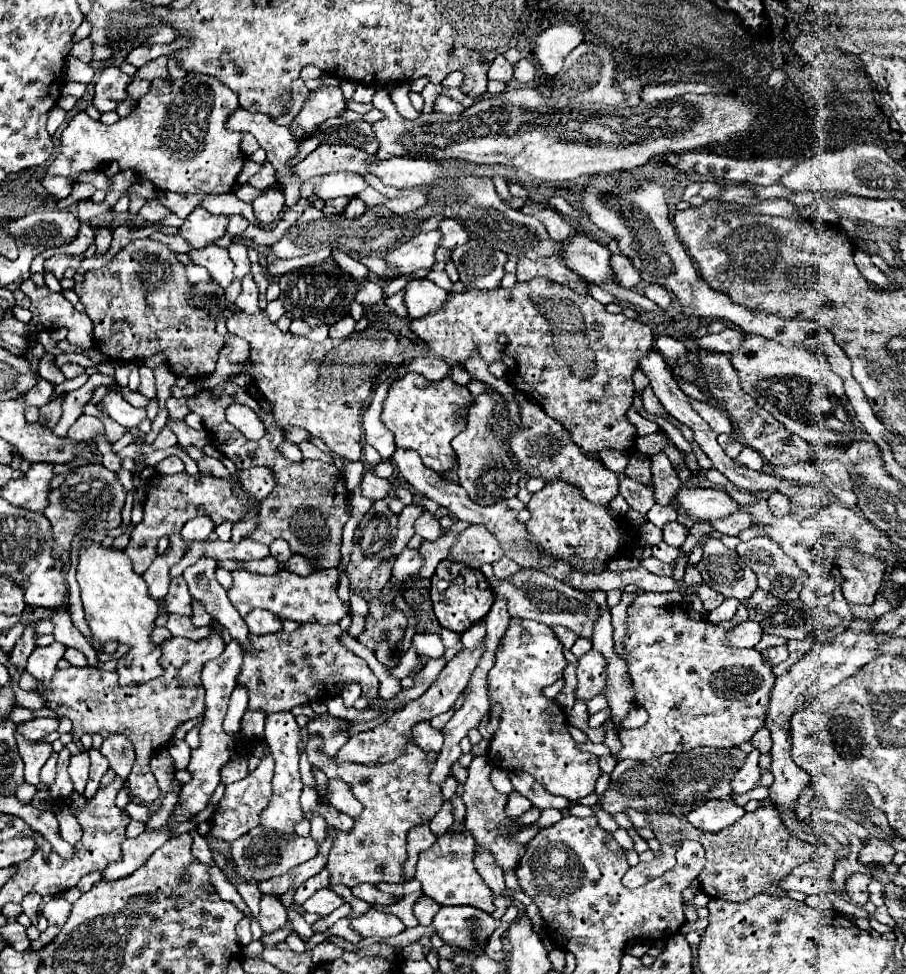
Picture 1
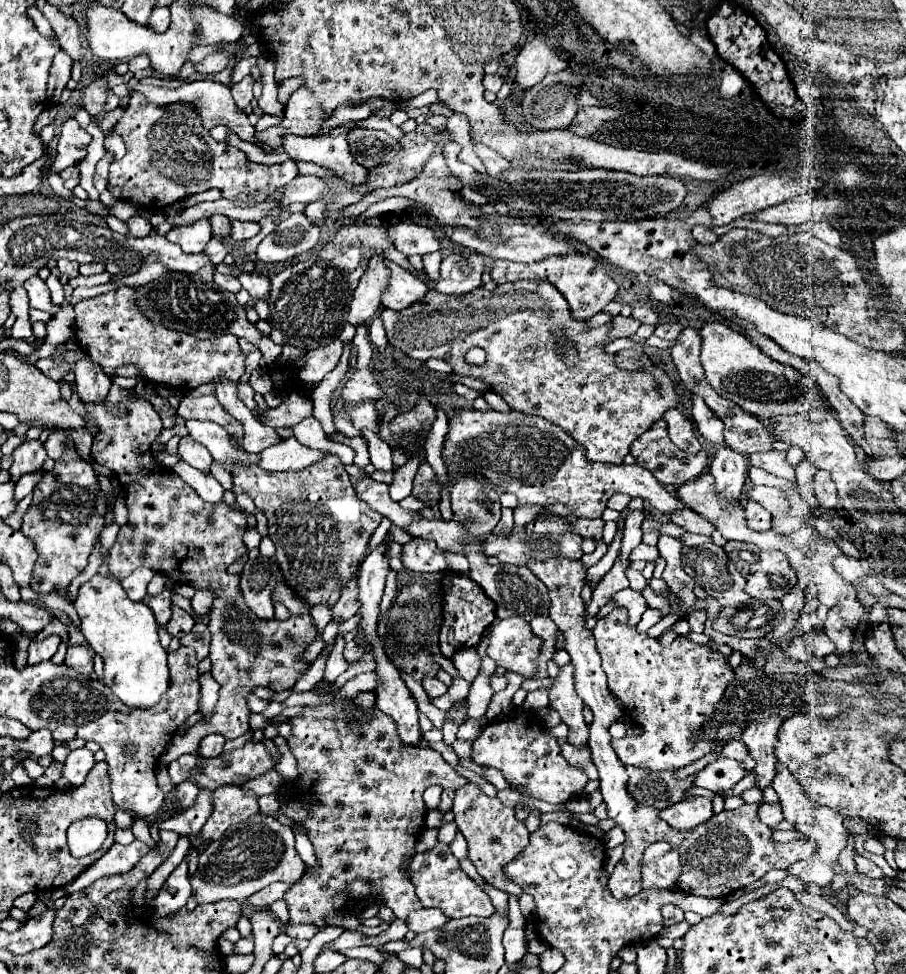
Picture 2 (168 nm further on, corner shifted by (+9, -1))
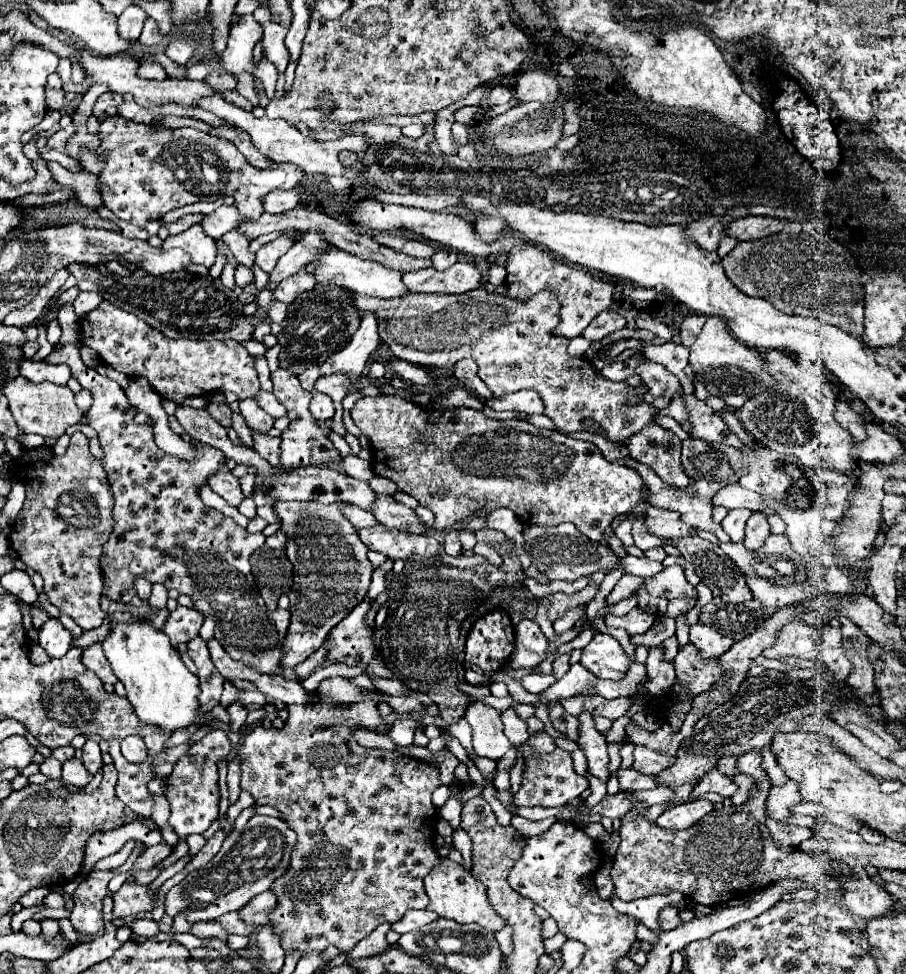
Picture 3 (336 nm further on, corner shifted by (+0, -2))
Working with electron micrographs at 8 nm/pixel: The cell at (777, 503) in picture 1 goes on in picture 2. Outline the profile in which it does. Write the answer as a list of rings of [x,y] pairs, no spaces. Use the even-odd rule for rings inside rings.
[[[749,500],[745,502],[745,510],[747,510],[747,524],[749,528],[755,528],[755,530],[769,530],[771,528],[771,514],[755,500]]]

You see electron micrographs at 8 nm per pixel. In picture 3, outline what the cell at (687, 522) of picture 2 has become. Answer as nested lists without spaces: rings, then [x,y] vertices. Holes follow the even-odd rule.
[[[648,507],[646,511],[646,529],[650,535],[656,537],[666,537],[666,539],[680,539],[680,537],[688,537],[694,535],[696,529],[684,525],[676,513],[668,513],[666,509],[652,509]]]

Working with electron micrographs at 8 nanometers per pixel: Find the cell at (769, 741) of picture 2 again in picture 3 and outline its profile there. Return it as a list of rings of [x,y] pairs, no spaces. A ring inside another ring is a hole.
[[[760,751],[744,753],[744,757],[738,757],[736,769],[756,781],[750,789],[750,799],[740,807],[722,807],[708,813],[694,827],[682,831],[660,829],[656,823],[648,823],[640,815],[646,807],[628,811],[622,817],[622,841],[610,871],[618,897],[622,901],[634,901],[640,897],[678,891],[694,903],[714,907],[734,897],[754,895],[756,891],[784,877],[800,879],[812,873],[816,865],[814,857],[800,849],[776,843],[764,825],[768,817],[764,803],[768,797],[770,779],[760,769],[760,763]]]

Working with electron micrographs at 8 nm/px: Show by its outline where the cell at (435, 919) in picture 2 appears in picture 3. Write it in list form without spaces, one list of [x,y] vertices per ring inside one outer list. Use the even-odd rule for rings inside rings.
[[[424,909],[424,911],[406,911],[404,917],[396,923],[392,923],[392,931],[396,933],[408,933],[408,931],[414,931],[414,929],[420,929],[422,925],[428,925],[432,921],[436,921],[436,913]]]

